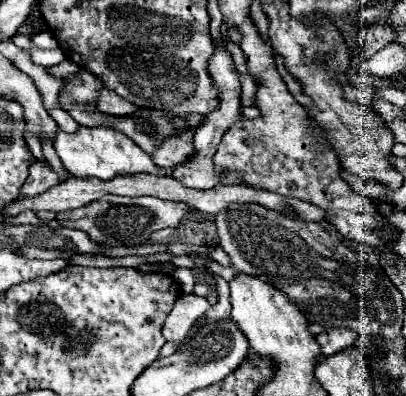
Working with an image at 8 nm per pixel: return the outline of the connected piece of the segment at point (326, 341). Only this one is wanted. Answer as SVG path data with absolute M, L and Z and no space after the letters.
M330 329L330 331L322 331L318 335L318 343L320 347L324 347L322 351L322 357L328 357L328 355L334 355L350 345L356 343L356 337L358 333L352 333L352 329Z

